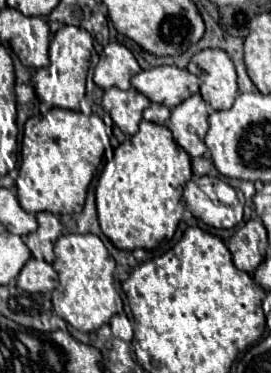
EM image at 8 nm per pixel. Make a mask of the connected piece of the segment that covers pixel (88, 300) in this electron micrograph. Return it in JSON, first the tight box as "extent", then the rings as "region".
{"extent":[53,234,123,332],"region":[[[65,234],[55,242],[55,262],[53,262],[55,272],[59,274],[59,286],[53,290],[53,310],[57,316],[61,316],[65,322],[69,322],[75,330],[81,332],[93,332],[99,330],[103,324],[107,324],[115,314],[123,312],[122,300],[115,292],[113,286],[113,270],[115,270],[115,260],[95,234]]]}

